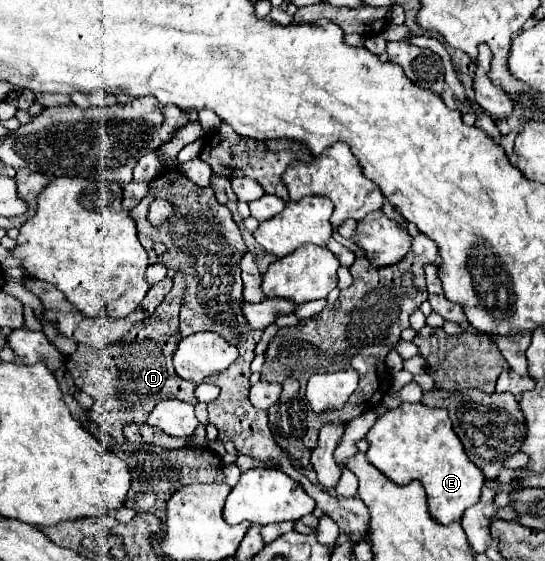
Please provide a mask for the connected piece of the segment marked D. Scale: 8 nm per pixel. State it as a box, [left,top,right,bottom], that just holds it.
[66,272,198,444]

